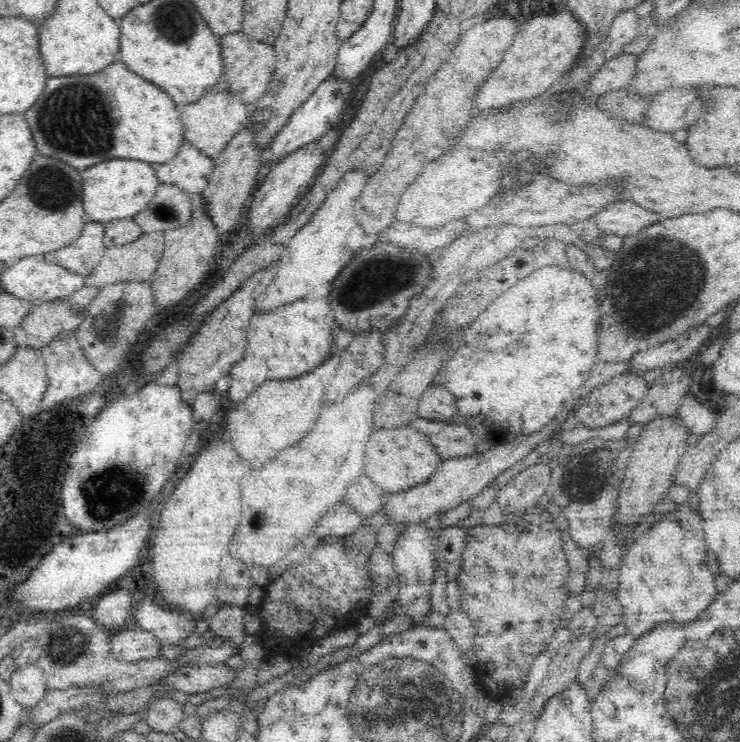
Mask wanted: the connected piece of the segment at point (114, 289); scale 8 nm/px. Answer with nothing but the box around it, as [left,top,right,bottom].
[76,282,158,377]

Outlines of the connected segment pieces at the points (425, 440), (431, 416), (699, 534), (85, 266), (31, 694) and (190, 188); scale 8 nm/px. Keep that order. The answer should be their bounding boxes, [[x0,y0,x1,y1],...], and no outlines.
[[364,425,443,493],[416,386,459,422],[616,504,716,640],[44,221,106,277],[10,662,47,708],[150,140,214,194]]

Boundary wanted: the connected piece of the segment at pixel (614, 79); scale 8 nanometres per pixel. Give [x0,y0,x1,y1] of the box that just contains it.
[588,53,638,97]

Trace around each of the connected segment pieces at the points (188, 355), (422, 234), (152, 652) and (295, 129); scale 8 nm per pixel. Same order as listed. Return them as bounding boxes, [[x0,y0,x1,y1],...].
[[177,266,276,406],[380,218,466,254],[110,622,162,668],[261,77,352,164]]

